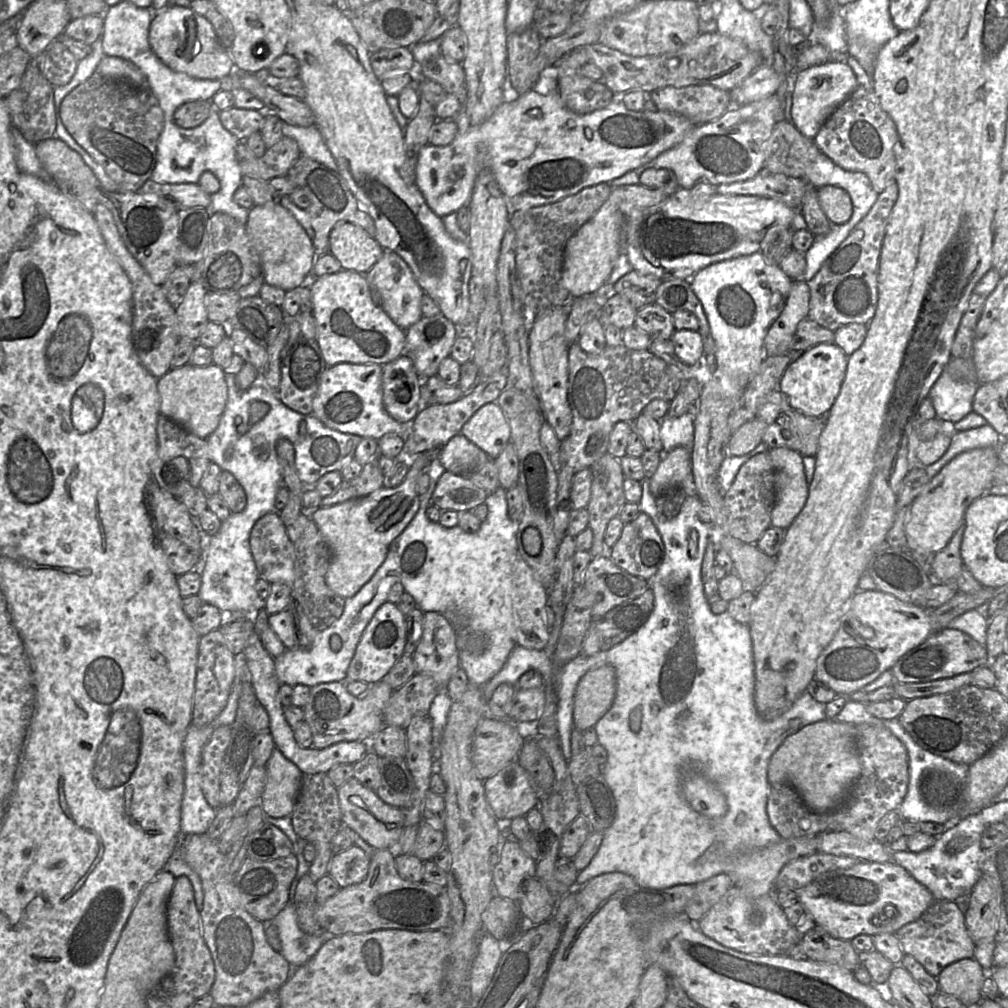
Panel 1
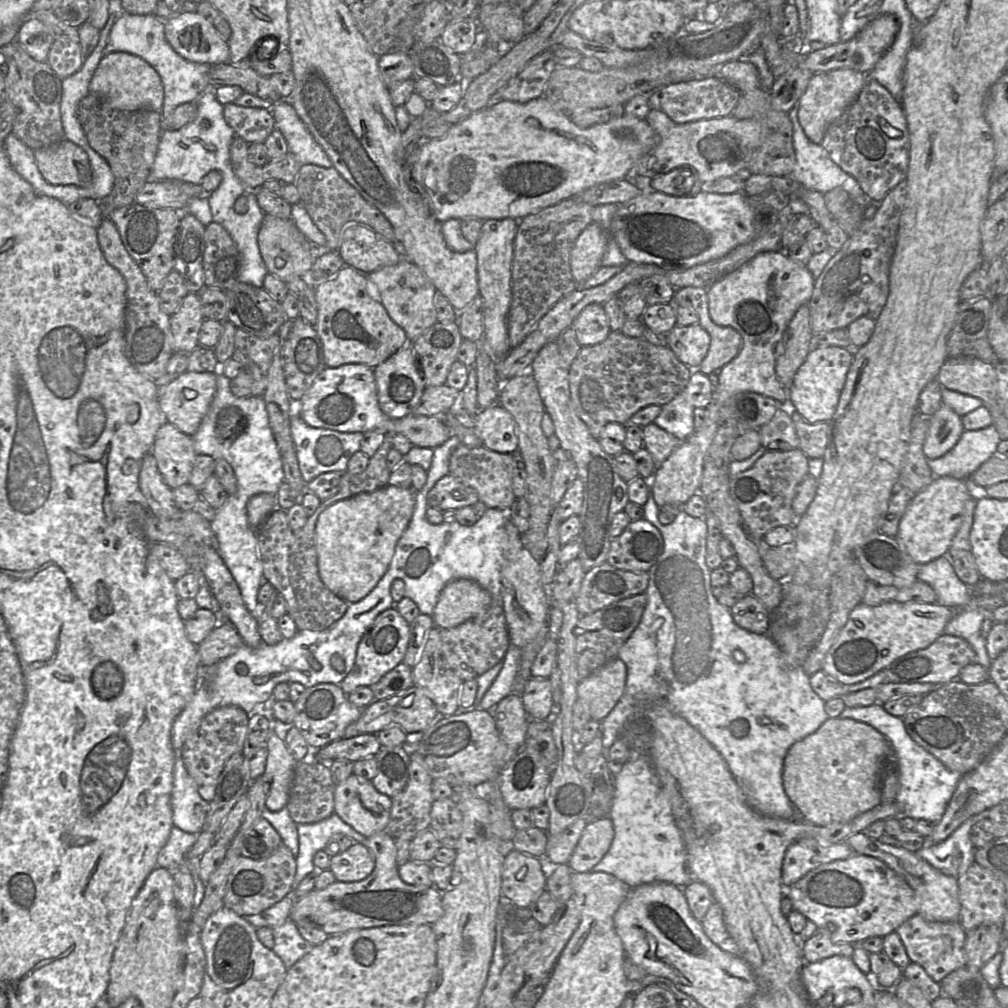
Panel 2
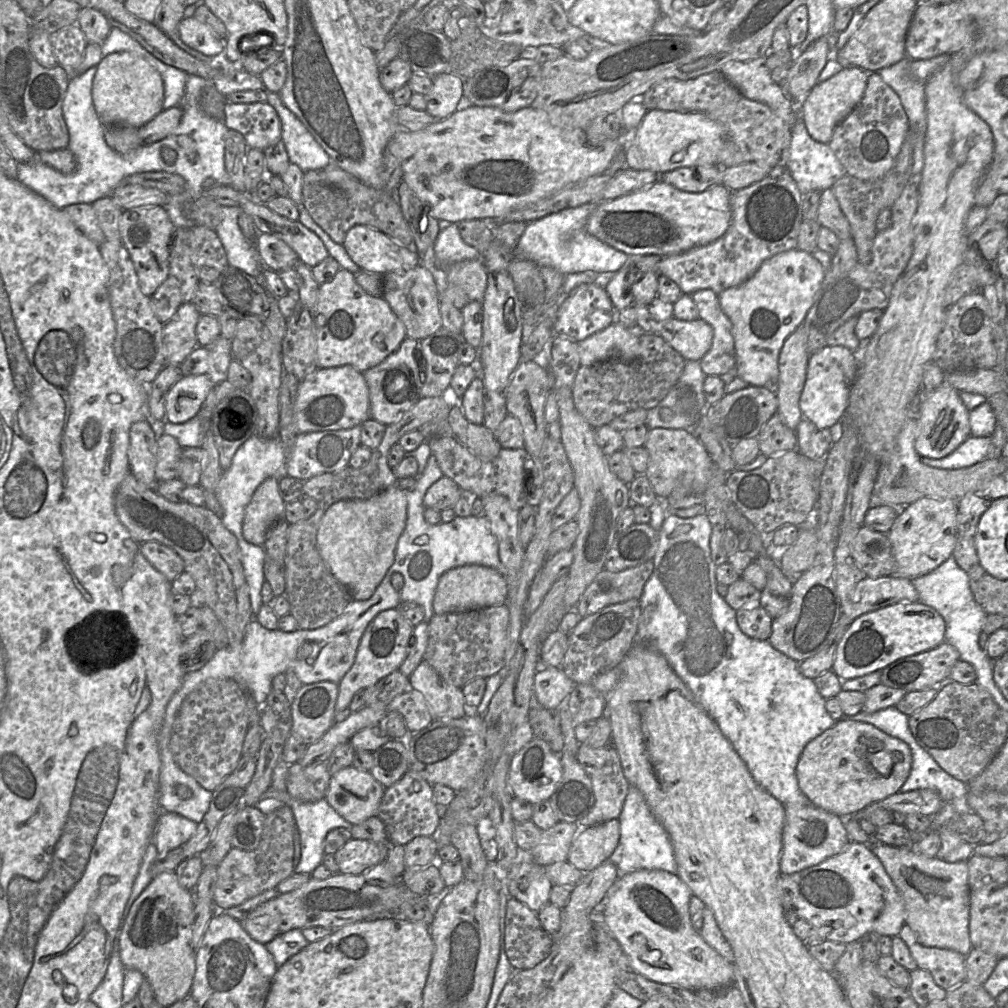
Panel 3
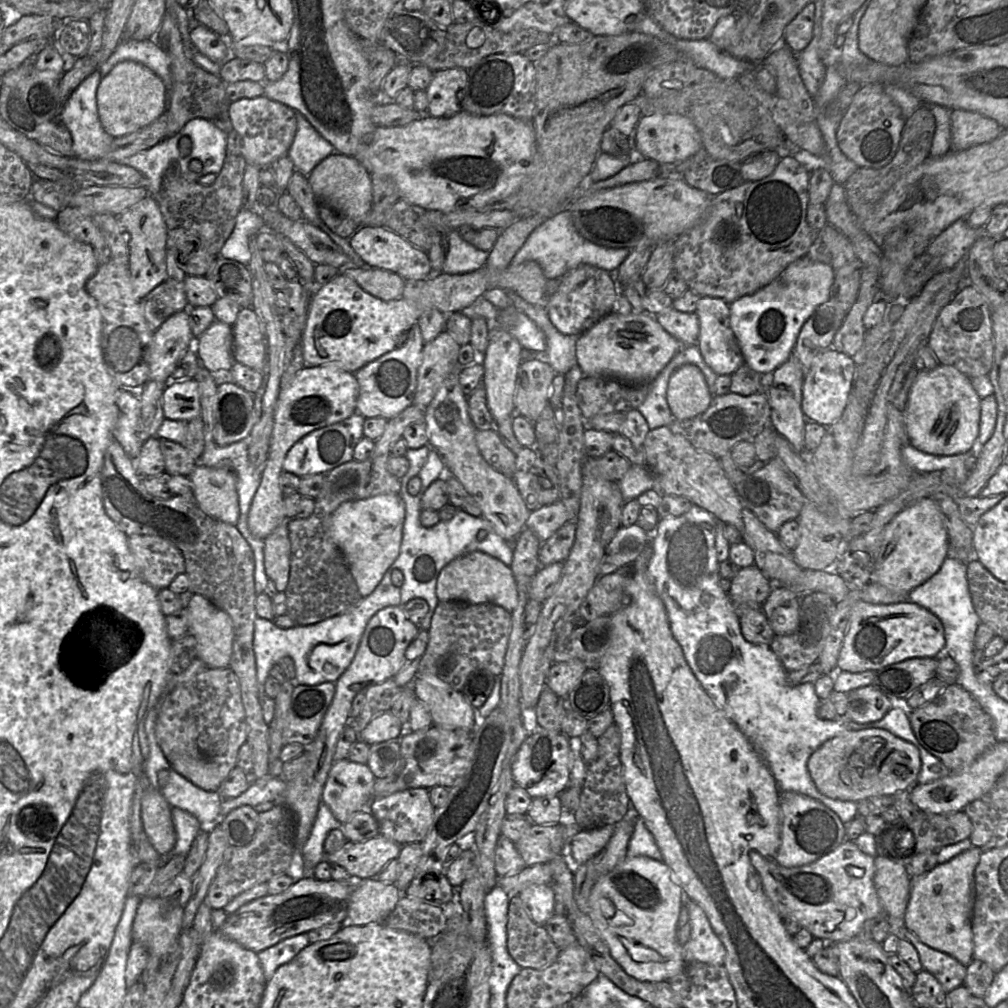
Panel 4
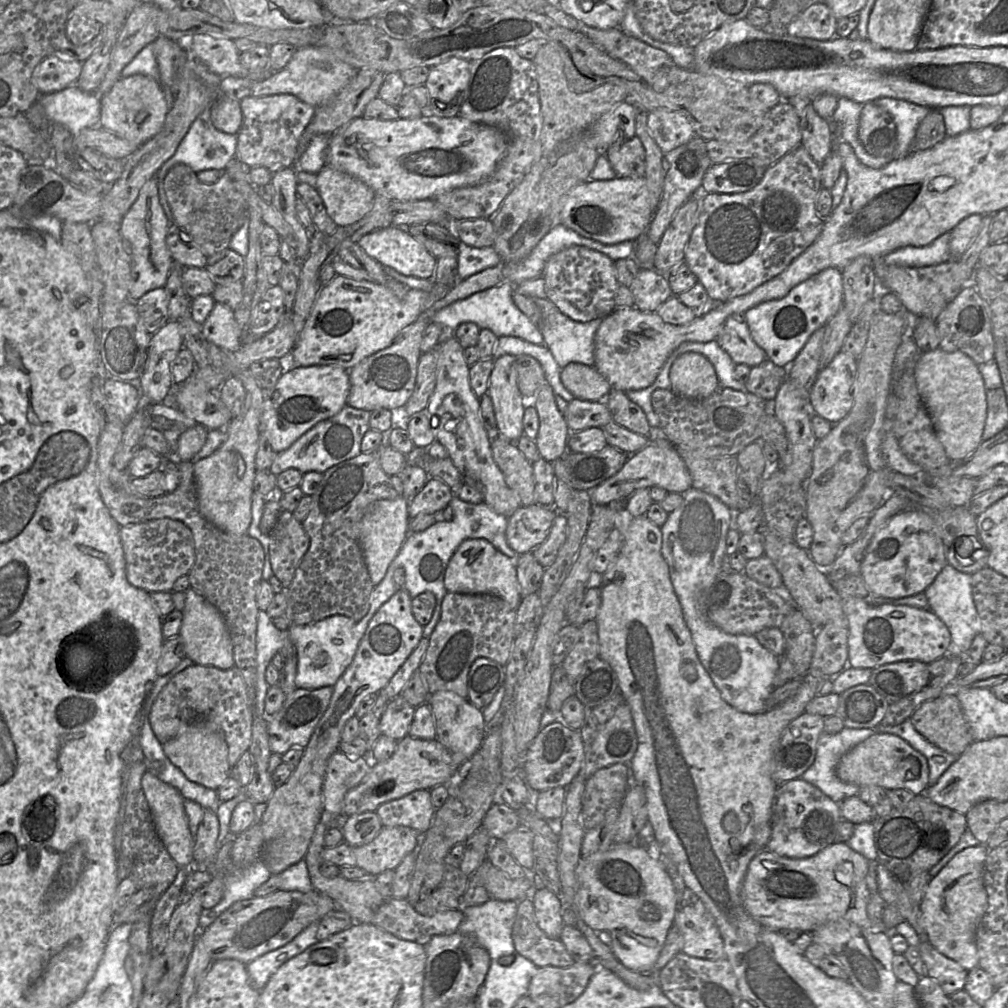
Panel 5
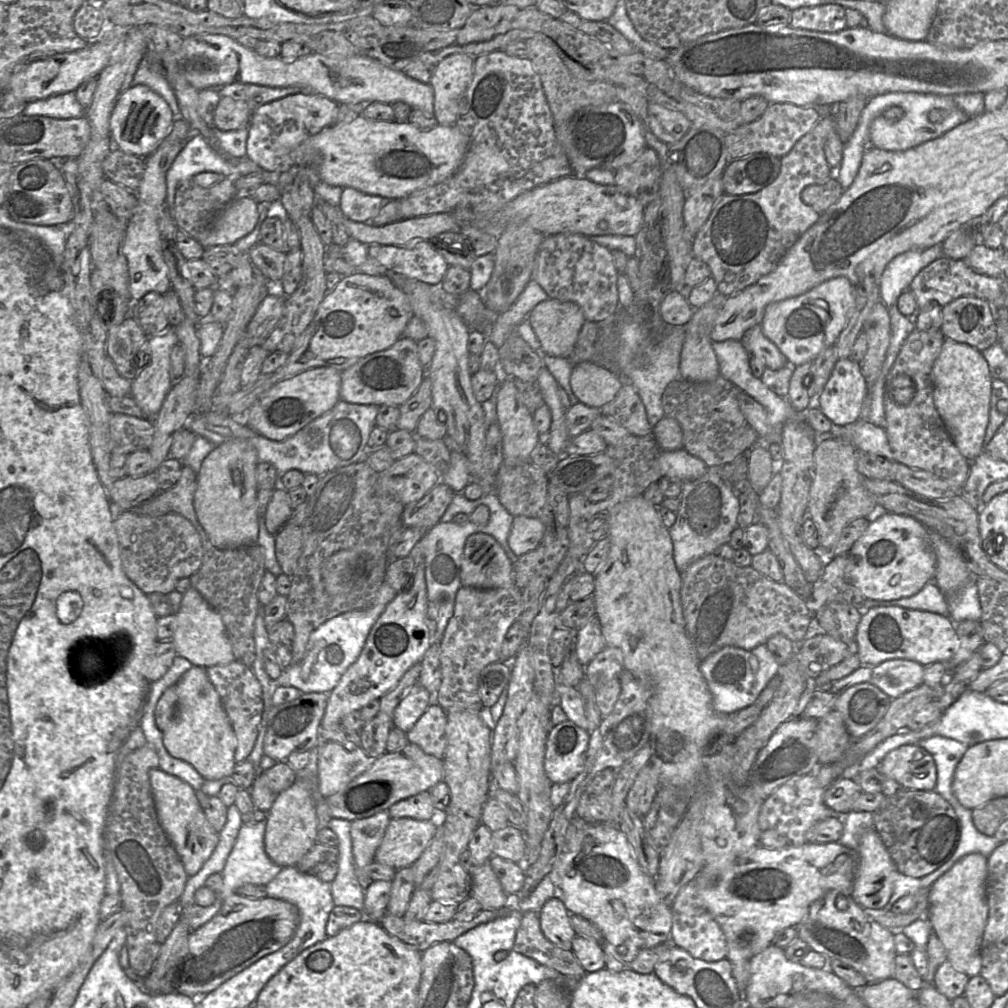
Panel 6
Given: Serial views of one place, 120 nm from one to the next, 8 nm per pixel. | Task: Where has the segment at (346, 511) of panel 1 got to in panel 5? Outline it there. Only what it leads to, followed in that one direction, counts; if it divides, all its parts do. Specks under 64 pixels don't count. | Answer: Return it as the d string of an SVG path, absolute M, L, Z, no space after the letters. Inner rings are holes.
M404 497L382 499L371 503L359 522L359 544L368 568L371 582L377 586L385 577L388 567L395 559L408 536L408 504Z

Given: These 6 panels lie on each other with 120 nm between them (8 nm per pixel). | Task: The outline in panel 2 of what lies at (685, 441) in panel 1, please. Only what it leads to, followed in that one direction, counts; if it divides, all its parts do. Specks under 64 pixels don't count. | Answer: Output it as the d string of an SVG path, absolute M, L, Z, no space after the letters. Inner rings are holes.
M683 390L673 400L662 406L663 414L658 419L658 426L680 440L686 440L694 433L694 409L686 399Z

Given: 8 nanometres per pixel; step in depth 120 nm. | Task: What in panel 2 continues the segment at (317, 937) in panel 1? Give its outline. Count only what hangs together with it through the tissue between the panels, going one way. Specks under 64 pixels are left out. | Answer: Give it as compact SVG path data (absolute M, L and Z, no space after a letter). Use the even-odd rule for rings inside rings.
M287 895L259 914L243 916L255 928L268 927L274 936L272 951L279 956L289 969L315 945L305 940L299 933L296 923L290 917L295 898Z

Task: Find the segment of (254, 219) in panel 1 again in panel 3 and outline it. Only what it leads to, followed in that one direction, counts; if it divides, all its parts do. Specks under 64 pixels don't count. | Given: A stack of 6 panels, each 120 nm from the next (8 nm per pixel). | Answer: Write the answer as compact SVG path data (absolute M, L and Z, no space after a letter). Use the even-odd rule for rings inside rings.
M259 233L255 246L265 268L280 273L296 267L300 261L297 253L284 241L267 233Z

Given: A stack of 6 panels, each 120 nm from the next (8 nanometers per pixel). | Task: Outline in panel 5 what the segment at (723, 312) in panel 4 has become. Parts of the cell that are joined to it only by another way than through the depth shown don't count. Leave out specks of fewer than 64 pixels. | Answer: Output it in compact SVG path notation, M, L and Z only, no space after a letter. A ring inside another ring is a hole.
M743 315L728 317L715 340L736 364L753 367L768 360L766 352L751 337Z

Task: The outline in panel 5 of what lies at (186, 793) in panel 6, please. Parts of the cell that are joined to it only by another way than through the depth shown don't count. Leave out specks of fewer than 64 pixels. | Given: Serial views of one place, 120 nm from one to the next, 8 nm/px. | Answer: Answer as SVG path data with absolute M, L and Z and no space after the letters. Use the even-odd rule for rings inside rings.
M147 771L142 777L142 788L150 807L154 826L161 841L179 868L194 867L194 838L189 829L189 820L184 808L185 798L173 786L163 782Z

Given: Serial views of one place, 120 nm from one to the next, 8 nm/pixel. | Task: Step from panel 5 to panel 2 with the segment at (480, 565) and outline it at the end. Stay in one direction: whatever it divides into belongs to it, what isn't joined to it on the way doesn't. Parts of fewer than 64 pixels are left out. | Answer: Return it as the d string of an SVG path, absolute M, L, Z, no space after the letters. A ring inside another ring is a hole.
M453 580L440 593L432 614L433 622L437 627L454 628L484 614L492 604L491 594L476 581Z

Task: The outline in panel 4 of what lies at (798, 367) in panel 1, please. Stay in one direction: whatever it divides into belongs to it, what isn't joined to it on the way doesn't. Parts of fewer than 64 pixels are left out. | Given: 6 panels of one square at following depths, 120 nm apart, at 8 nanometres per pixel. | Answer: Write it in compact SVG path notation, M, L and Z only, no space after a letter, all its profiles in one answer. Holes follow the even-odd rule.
M835 349L819 354L806 371L803 385L802 410L809 422L829 427L838 421L849 401L857 364L854 359Z

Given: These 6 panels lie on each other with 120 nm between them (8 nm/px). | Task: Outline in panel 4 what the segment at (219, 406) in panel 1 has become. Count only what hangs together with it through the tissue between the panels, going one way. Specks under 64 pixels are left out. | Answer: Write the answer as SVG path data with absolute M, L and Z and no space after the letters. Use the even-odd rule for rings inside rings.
M171 379L163 393L163 411L166 419L189 422L201 416L198 382Z

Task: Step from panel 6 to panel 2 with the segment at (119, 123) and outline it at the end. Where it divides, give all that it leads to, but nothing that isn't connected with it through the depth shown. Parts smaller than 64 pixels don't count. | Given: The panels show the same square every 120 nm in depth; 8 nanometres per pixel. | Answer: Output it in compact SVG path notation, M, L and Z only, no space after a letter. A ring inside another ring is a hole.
M127 52L105 55L94 72L89 90L108 107L119 111L148 109L160 112L164 100L164 89L159 74L145 60Z

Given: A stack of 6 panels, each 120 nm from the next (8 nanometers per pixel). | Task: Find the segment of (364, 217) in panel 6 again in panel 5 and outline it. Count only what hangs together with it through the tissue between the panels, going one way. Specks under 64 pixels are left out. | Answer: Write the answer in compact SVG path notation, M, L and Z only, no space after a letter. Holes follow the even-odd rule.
M329 164L317 173L316 189L329 216L339 227L360 221L372 209L376 195L359 178Z

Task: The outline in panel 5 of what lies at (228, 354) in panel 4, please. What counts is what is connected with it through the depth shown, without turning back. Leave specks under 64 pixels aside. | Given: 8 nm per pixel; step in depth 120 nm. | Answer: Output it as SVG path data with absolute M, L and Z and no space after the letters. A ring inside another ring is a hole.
M216 302L202 325L205 339L228 352L236 352L242 346L242 331L237 324L234 310Z

